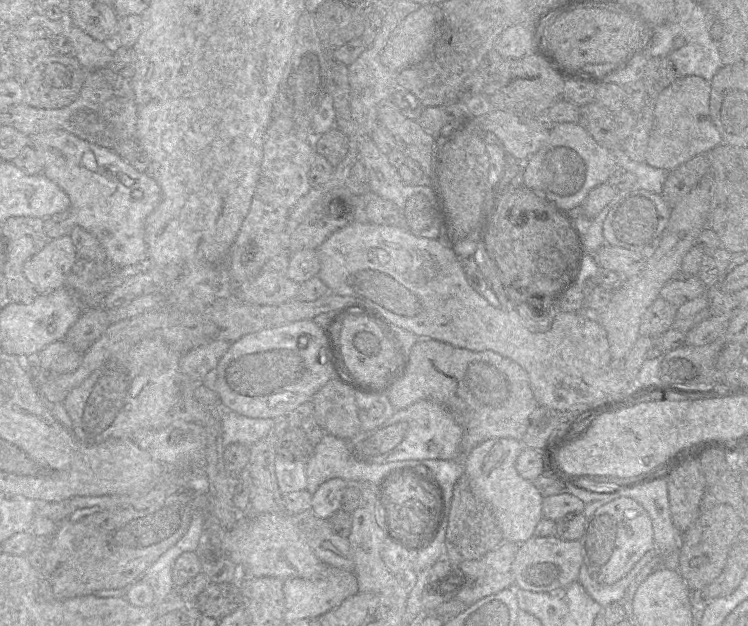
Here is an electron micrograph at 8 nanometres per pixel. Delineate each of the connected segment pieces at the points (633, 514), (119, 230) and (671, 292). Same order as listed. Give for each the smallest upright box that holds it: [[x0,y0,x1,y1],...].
[[579,497,654,585],[29,130,162,268],[659,273,707,307]]

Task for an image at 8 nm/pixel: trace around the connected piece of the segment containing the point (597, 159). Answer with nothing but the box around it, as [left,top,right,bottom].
[523,114,620,213]

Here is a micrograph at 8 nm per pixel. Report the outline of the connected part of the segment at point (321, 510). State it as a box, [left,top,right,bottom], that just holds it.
[311,478,348,519]

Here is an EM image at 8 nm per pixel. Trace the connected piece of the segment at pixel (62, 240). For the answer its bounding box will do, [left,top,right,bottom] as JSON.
[23,234,78,295]

